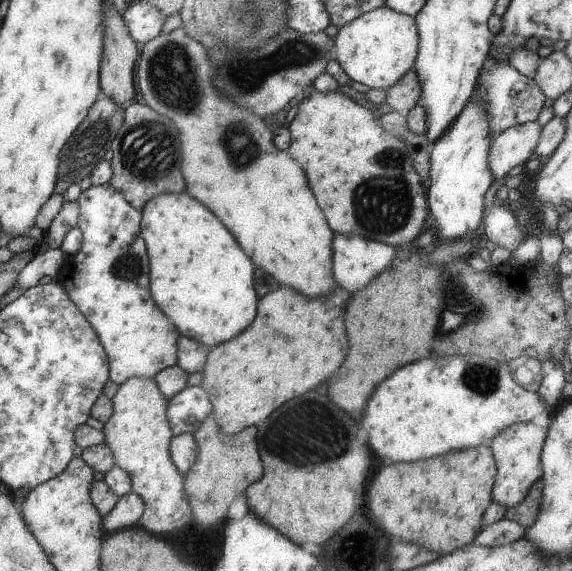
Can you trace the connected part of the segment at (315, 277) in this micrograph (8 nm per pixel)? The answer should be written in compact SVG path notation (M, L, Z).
M179 26L178 28L165 34L158 34L155 38L147 41L140 50L140 62L136 67L136 77L138 77L138 89L144 97L144 101L160 115L166 115L170 117L178 131L180 131L180 141L182 141L182 161L181 170L186 180L186 191L190 194L190 197L196 198L202 205L205 205L222 223L228 228L228 231L236 238L236 241L240 243L240 247L244 249L246 255L252 259L255 263L255 267L263 269L265 272L270 273L280 285L288 285L288 287L294 287L296 291L308 295L308 297L322 297L326 293L330 293L334 287L336 287L336 281L332 277L332 256L333 256L333 239L332 229L328 229L328 223L324 219L324 213L322 209L318 207L316 203L316 196L312 193L312 189L308 187L308 181L304 177L304 169L300 169L300 165L296 165L296 161L286 153L286 151L280 151L274 145L273 133L276 127L278 127L274 121L274 124L268 124L257 116L251 109L242 107L242 105L234 104L229 97L221 94L213 85L213 73L215 67L209 60L207 54L207 48L205 48L199 41L191 38L186 30Z

